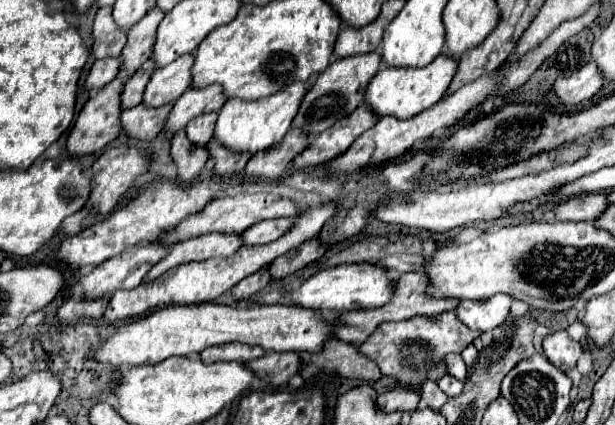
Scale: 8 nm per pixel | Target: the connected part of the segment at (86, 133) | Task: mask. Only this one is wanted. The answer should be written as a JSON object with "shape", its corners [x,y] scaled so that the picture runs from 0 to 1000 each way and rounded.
{"shape":[[[185,186],[176,200],[169,200],[153,228],[143,233],[143,242],[137,247],[137,256],[130,261],[111,332],[107,332],[107,351],[117,369],[130,369],[130,365],[150,365],[156,355],[166,355],[176,336],[182,336],[195,313],[198,313],[198,285],[195,285],[195,266],[198,266],[198,186]]]}

